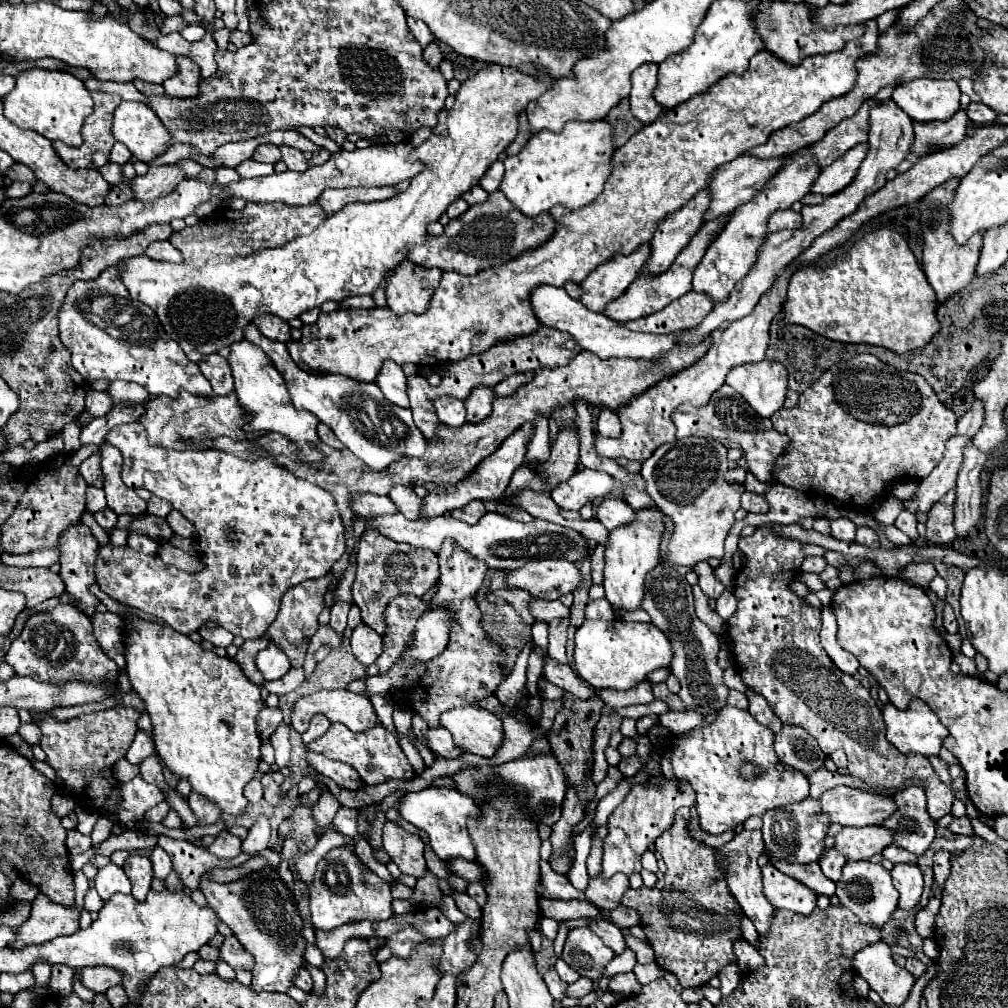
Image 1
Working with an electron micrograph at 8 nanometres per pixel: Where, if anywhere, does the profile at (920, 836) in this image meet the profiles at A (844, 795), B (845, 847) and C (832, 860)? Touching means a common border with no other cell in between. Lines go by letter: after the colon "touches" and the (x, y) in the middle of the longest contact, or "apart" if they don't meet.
A: touches (894, 811)
B: touches (890, 830)
C: apart

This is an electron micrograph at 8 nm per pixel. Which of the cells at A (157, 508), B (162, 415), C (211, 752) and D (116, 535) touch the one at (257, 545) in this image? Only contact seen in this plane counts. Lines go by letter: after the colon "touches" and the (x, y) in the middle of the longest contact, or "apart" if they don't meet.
A: touches (164, 499)
B: touches (162, 445)
C: touches (176, 629)
D: touches (117, 545)

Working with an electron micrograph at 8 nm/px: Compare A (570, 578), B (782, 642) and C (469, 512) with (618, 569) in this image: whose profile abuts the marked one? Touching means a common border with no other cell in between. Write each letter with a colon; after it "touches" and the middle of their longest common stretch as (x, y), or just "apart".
A: apart
B: apart
C: apart

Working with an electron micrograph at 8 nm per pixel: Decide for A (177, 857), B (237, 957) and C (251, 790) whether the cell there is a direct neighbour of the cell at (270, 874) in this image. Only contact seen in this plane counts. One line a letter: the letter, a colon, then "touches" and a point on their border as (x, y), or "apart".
A: touches (199, 880)
B: touches (246, 951)
C: apart

